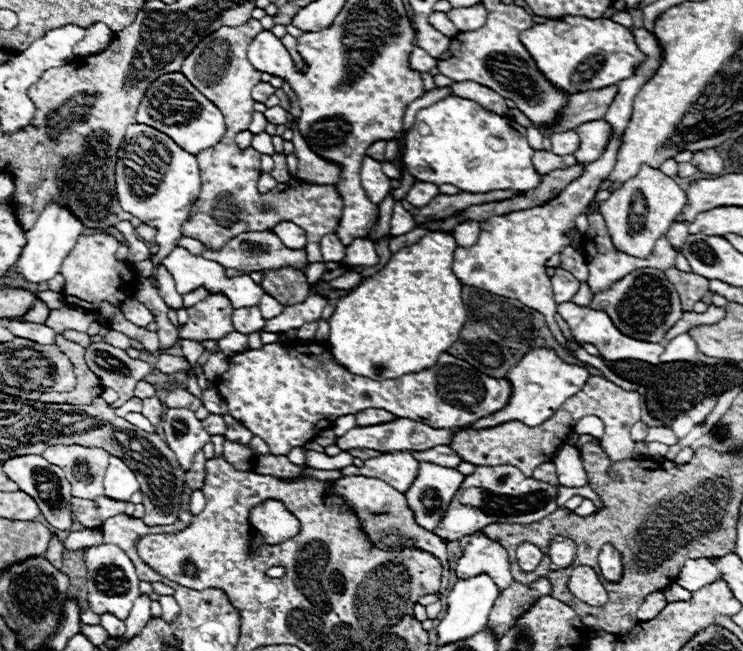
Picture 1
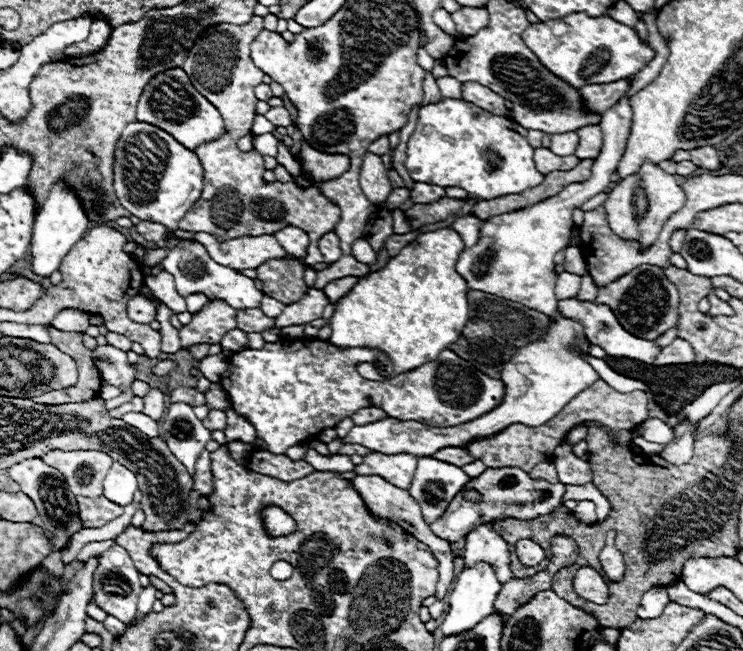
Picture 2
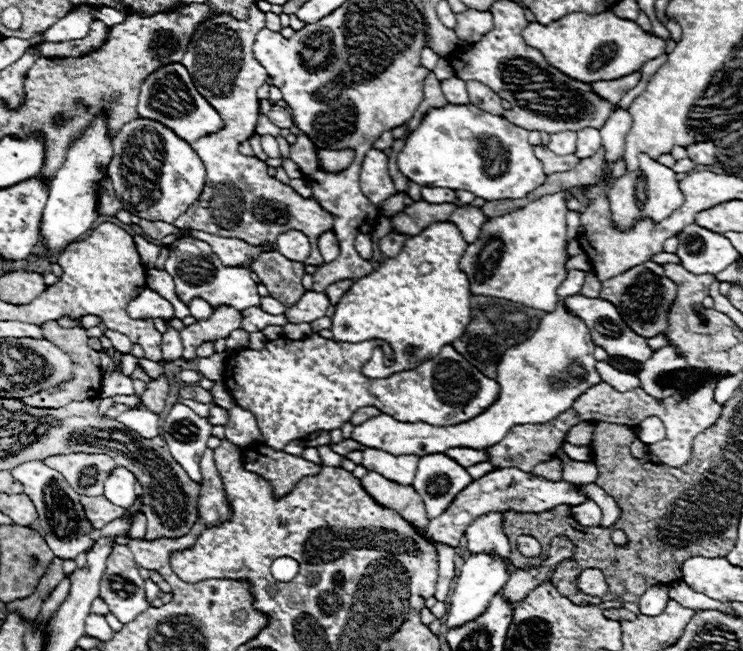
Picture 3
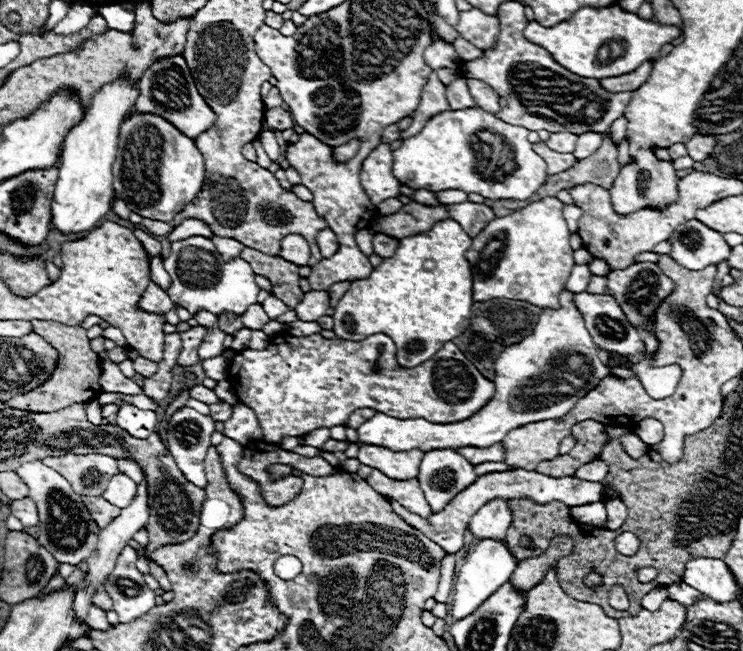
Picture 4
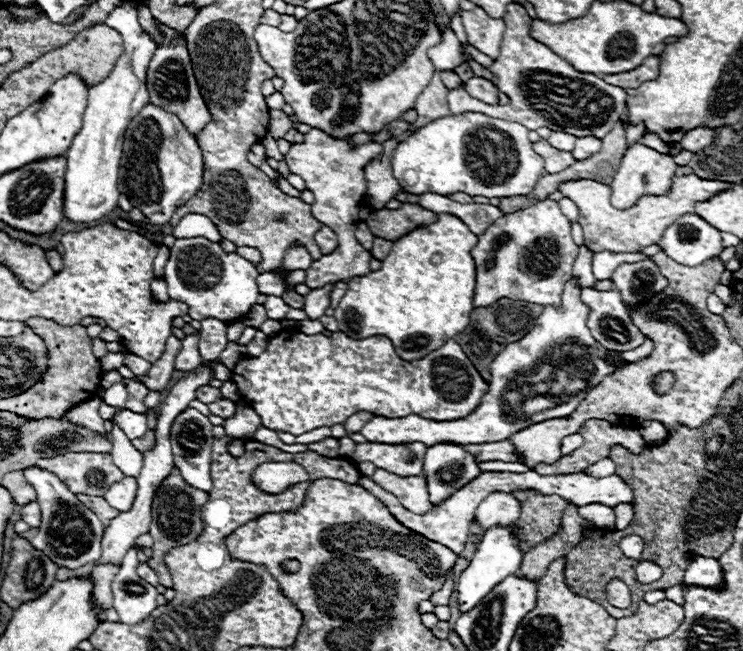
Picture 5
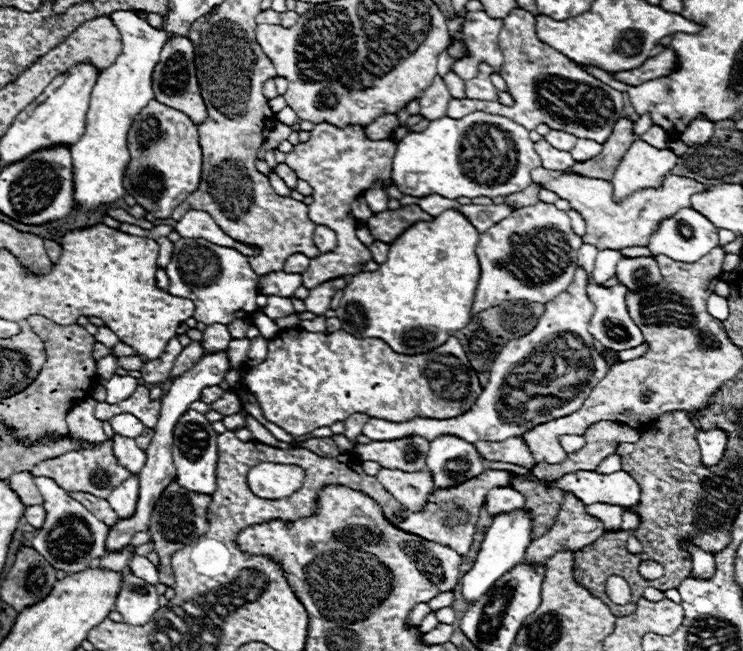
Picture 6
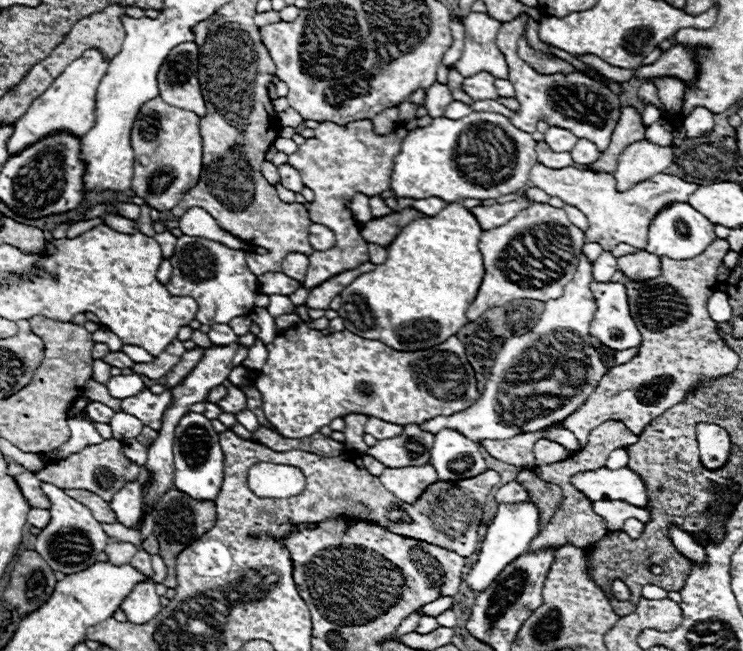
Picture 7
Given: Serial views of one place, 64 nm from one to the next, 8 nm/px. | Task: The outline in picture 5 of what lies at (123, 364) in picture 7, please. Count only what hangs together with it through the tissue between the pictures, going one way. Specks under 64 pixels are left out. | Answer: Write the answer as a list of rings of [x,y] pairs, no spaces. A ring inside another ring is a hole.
[[[128,354],[126,360],[124,360],[124,364],[126,364],[136,376],[146,376],[146,374],[150,372],[150,368],[152,368],[150,362],[146,362],[144,358],[140,358],[140,356],[136,356],[136,354]]]

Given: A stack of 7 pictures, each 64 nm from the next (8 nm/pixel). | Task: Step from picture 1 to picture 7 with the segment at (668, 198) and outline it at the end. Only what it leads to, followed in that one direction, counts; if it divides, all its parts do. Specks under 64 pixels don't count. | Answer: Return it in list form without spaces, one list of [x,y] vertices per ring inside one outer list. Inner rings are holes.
[[[638,140],[618,158],[618,168],[614,172],[616,188],[624,192],[642,180],[650,180],[652,176],[662,174],[672,162],[674,150],[670,146],[656,146],[648,140]]]

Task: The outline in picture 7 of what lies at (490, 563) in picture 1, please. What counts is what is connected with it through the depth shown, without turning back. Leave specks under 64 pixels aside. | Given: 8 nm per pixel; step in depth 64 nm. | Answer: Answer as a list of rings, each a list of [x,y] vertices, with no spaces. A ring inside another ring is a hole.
[[[508,482],[506,486],[500,486],[494,492],[494,502],[496,504],[516,504],[516,502],[526,502],[528,492],[518,484],[518,482]]]

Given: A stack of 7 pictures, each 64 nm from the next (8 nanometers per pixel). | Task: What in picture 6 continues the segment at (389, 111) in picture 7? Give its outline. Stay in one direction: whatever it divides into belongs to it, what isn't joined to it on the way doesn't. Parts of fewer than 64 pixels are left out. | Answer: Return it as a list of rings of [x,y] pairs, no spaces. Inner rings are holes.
[[[382,116],[380,120],[376,120],[376,124],[370,124],[366,128],[366,136],[370,140],[384,140],[384,138],[392,138],[392,134],[398,128],[398,118],[396,116]]]

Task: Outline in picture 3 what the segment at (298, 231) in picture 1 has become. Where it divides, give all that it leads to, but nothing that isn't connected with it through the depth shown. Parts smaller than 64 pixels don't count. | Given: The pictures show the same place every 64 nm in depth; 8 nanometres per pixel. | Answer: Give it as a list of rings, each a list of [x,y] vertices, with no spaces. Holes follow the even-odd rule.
[[[288,230],[284,234],[280,234],[276,238],[278,244],[278,252],[282,256],[286,256],[288,260],[296,260],[296,262],[304,262],[310,254],[310,242],[308,236],[304,232],[298,230]]]

